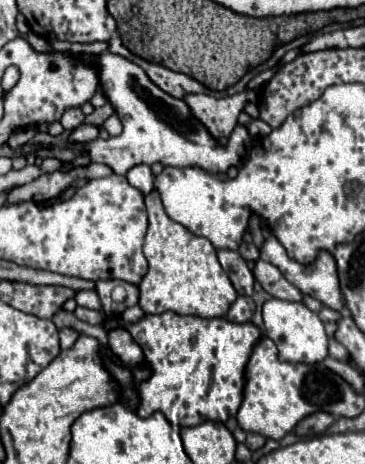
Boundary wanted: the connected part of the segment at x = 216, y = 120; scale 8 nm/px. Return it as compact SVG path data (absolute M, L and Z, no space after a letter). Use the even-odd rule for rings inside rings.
M258 90L240 92L226 98L214 98L208 94L188 94L184 100L192 108L194 116L210 130L214 138L228 138L238 122L238 114L246 102L256 102Z

